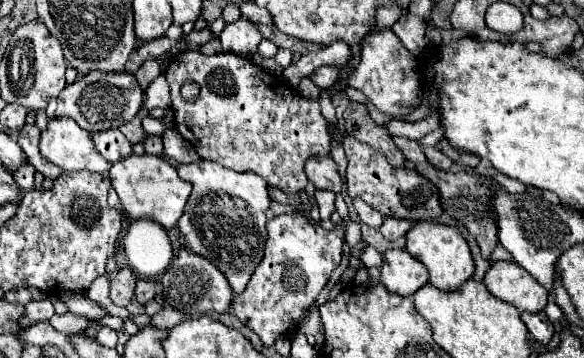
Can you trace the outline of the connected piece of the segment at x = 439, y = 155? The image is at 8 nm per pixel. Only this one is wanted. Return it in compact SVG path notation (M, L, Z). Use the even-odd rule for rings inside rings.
M424 145L424 153L426 153L430 165L434 165L434 167L438 167L438 169L444 169L444 171L452 167L452 161L450 161L442 151L438 151L436 147L428 147L428 145Z

